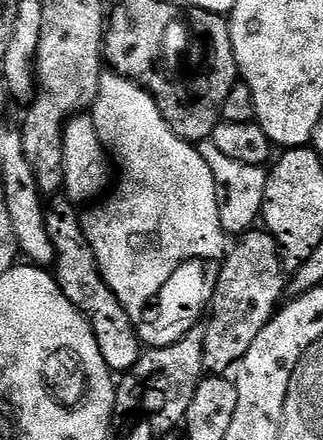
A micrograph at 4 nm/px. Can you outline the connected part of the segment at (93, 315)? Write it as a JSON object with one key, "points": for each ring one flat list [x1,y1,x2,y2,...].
{"points":[[57,194,51,197,50,210,44,214,46,228,56,250,56,284,90,322,90,330,94,330,94,342,98,342,98,350,102,350,102,358,109,370,114,374,127,374,138,362,142,341,130,314,126,314,122,302,118,302,114,290,110,290,106,278,102,278,98,258,94,258,94,250,84,233,81,209,76,208,79,207,67,195]]}

